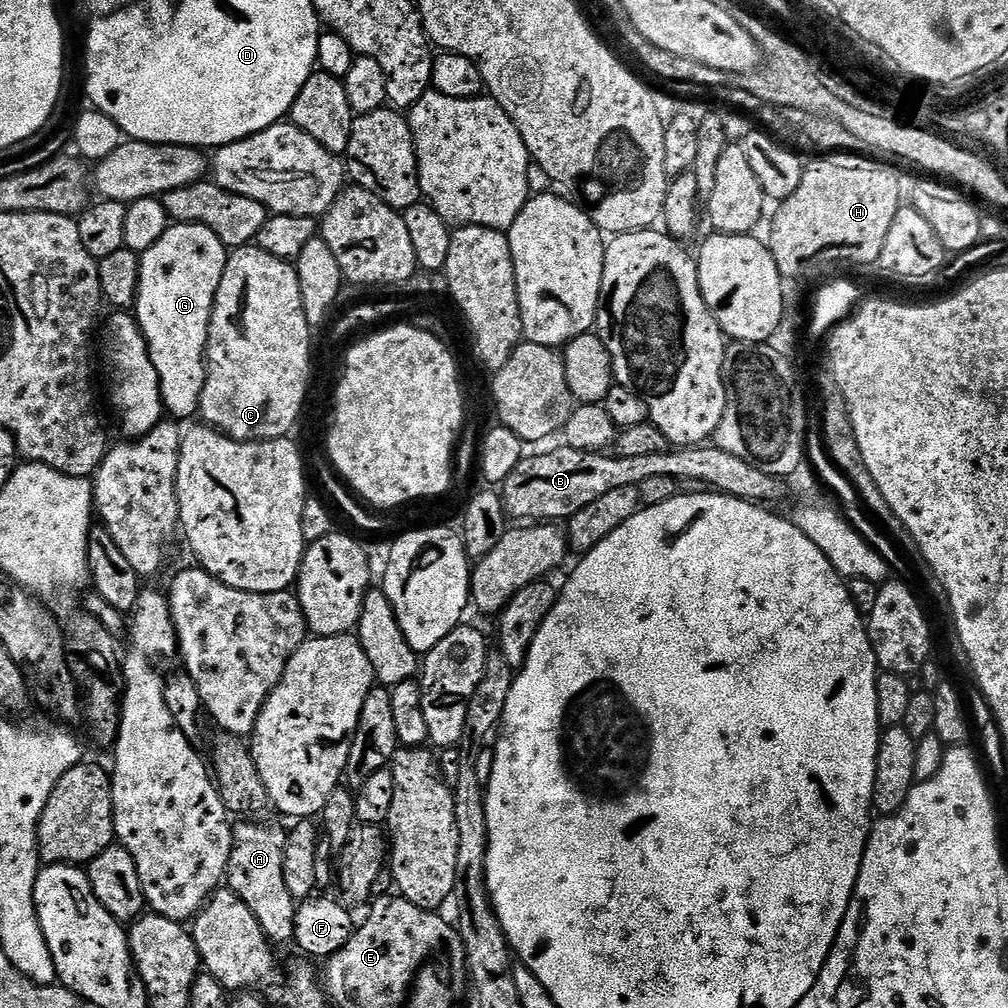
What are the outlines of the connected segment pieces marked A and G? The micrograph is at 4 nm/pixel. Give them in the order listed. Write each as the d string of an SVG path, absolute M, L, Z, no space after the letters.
M239 824L232 830L232 853L228 863L227 887L232 889L258 918L265 936L273 945L291 945L296 939L295 922L297 901L286 890L284 873L284 851L286 850L287 831L282 827L271 828L268 824Z
M173 223L140 256L140 290L134 315L148 343L154 370L158 370L167 415L180 422L192 415L195 417L200 411L202 390L208 377L208 327L229 255L229 249L214 230L197 224Z

